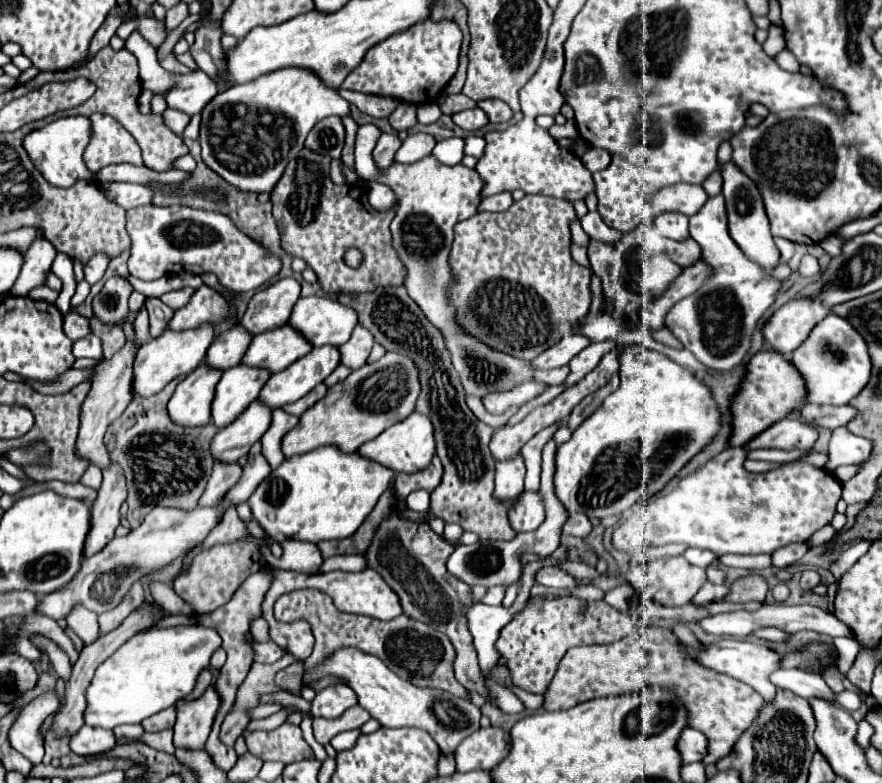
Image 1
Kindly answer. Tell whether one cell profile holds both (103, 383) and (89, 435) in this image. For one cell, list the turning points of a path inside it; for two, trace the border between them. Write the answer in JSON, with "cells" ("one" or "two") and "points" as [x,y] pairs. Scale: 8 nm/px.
{"cells":"one","points":[[102,409]]}

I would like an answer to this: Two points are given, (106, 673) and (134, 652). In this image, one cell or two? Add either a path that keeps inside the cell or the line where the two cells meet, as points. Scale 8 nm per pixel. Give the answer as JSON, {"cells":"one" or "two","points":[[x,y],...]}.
{"cells":"one","points":[[122,667]]}

